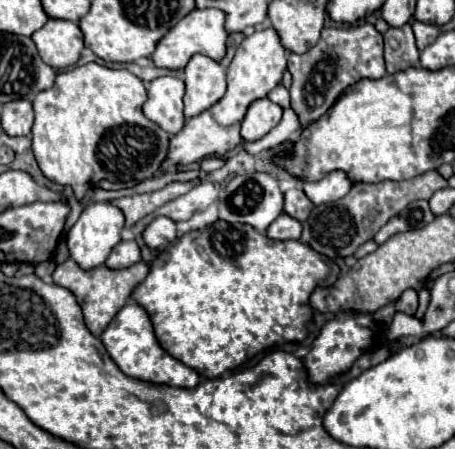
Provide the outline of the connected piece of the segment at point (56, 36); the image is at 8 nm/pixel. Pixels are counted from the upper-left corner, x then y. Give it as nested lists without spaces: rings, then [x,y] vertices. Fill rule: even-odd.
[[[50,18],[30,38],[34,40],[40,58],[56,70],[74,66],[84,48],[80,28],[76,22],[70,22],[70,20]]]

